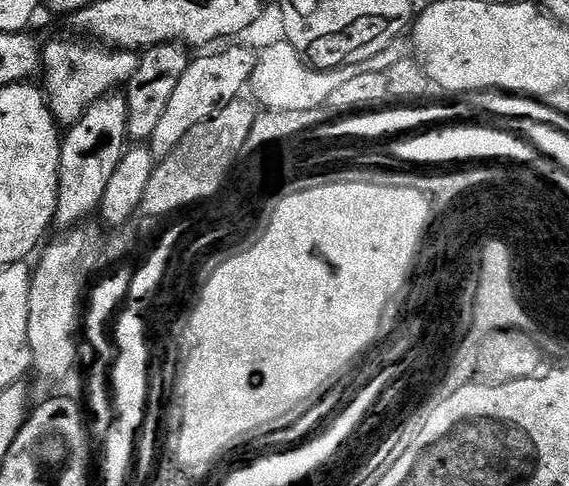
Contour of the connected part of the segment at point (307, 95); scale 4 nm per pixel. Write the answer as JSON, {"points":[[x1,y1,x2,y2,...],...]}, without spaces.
{"points":[[286,42,271,44,263,53,261,51,258,53,249,92,252,92,250,95,260,109,317,111,328,102,334,101,339,88,345,86,345,82,351,81,352,78,357,78,357,74,387,73,396,62,401,62,401,58,409,55,407,48,399,47,392,46,381,50,381,54,373,54,373,58,360,64,346,64,343,68,320,70,312,68,292,44]]}

